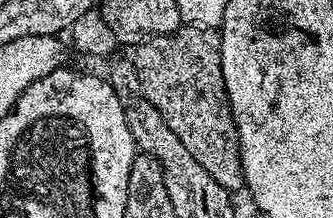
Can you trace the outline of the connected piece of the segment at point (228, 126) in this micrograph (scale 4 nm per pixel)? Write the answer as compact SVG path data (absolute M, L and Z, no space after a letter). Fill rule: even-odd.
M183 26L167 36L154 36L133 49L132 59L138 80L142 84L142 92L164 114L164 122L172 126L176 138L184 142L184 150L220 182L232 194L243 187L242 158L238 155L238 131L234 125L234 115L230 109L228 90L224 86L224 70L222 69L222 33L217 27L205 28Z

